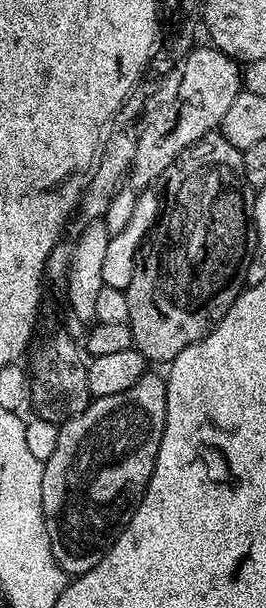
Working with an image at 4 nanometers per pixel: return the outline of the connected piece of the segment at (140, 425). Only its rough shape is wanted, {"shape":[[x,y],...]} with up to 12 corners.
{"shape":[[148,371],[58,426],[44,523],[92,571],[142,502],[166,422]]}

